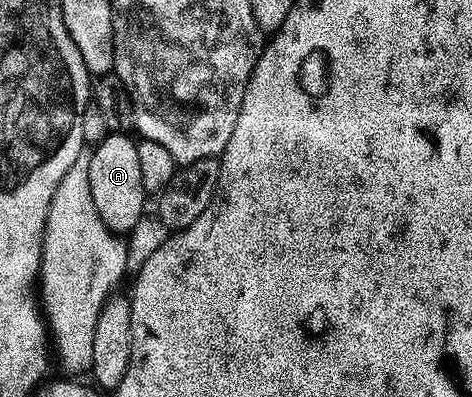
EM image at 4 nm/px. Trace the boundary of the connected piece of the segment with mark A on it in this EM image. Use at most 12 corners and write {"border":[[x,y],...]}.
{"border":[[109,134],[90,149],[89,194],[111,232],[139,224],[149,193],[137,143]]}

